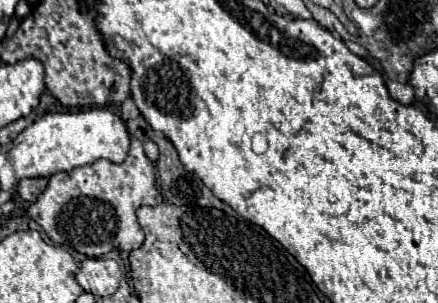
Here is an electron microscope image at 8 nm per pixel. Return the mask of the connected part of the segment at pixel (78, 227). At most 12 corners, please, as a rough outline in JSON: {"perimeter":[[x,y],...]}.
{"perimeter":[[133,139],[119,165],[55,173],[29,207],[87,257],[139,249],[135,211],[159,203]]}

